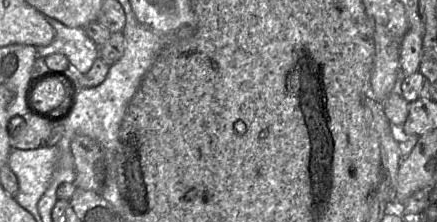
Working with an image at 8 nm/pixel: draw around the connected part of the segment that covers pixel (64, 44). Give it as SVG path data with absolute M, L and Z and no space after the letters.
M45 18L56 35L50 45L36 47L38 56L45 58L51 54L65 55L72 66L86 74L99 57L98 45L86 34L84 28L70 28L53 18Z

